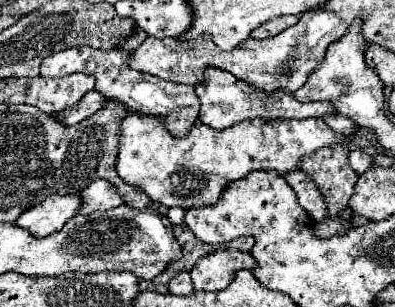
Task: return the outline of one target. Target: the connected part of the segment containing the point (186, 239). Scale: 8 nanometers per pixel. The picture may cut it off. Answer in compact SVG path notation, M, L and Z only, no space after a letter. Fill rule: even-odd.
M177 224L173 228L173 232L175 232L175 238L179 240L179 244L183 248L183 256L181 256L181 260L173 262L165 270L165 280L173 278L173 272L189 272L201 256L205 256L209 252L215 252L219 248L219 246L211 246L211 244L205 244L199 238L195 238L195 234L185 224Z

